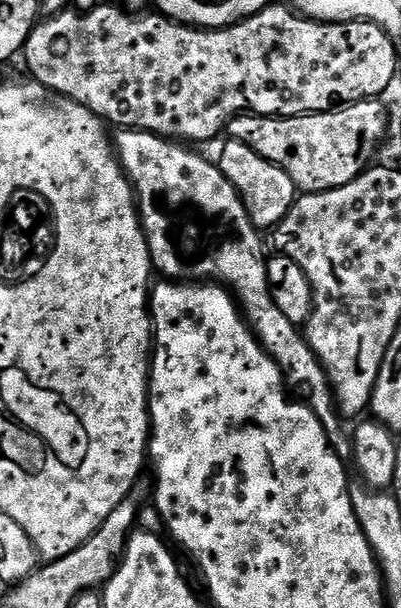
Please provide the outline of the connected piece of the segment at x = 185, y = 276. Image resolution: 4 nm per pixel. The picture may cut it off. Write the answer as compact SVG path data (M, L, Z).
M123 131L114 138L113 144L117 150L117 160L123 166L124 173L131 180L131 188L135 190L139 206L139 220L143 222L143 234L147 237L147 246L151 252L151 264L156 270L164 273L164 278L174 279L179 283L214 283L228 290L235 298L246 322L251 326L251 332L259 339L259 344L266 349L278 364L283 373L284 386L302 404L317 415L317 419L327 432L327 441L340 457L347 459L352 456L351 437L343 434L339 426L341 414L335 403L335 393L323 365L311 349L300 326L289 323L281 311L273 303L269 295L267 282L268 258L263 257L263 241L260 230L251 222L245 203L239 198L239 193L225 179L214 160L206 161L199 153L190 153L190 148L176 143L174 140L160 137L158 133L142 131Z

